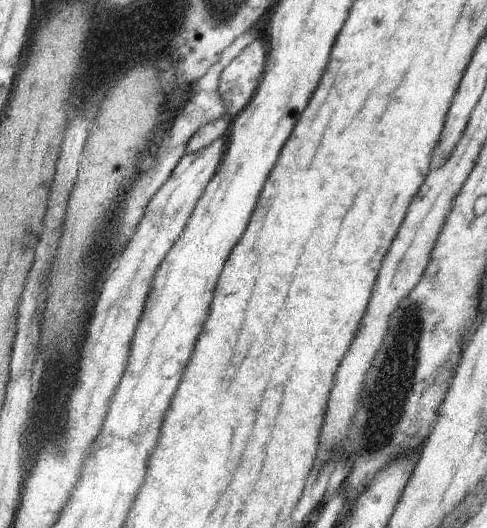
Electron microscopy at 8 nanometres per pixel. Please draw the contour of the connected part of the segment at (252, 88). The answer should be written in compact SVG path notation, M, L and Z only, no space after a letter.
M254 40L223 69L217 87L222 99L224 99L224 105L226 105L226 111L228 111L230 118L237 116L243 109L246 109L256 95L258 86L261 84L260 79L265 75L264 55L266 55L264 43Z

